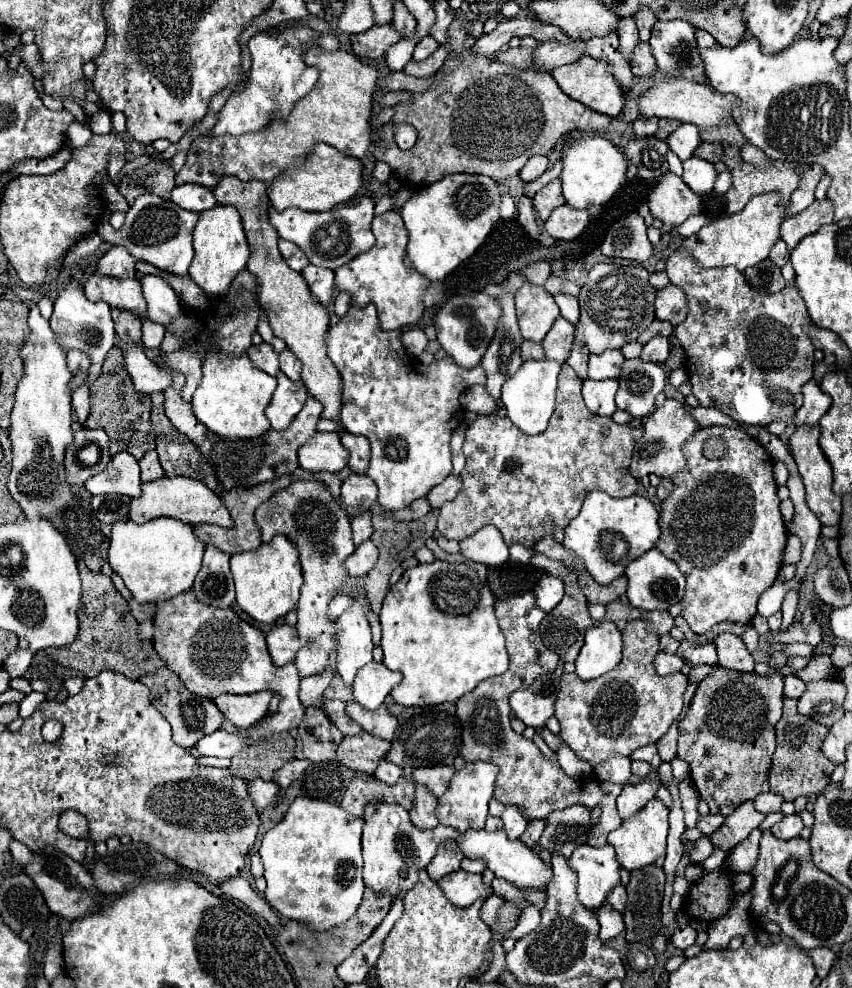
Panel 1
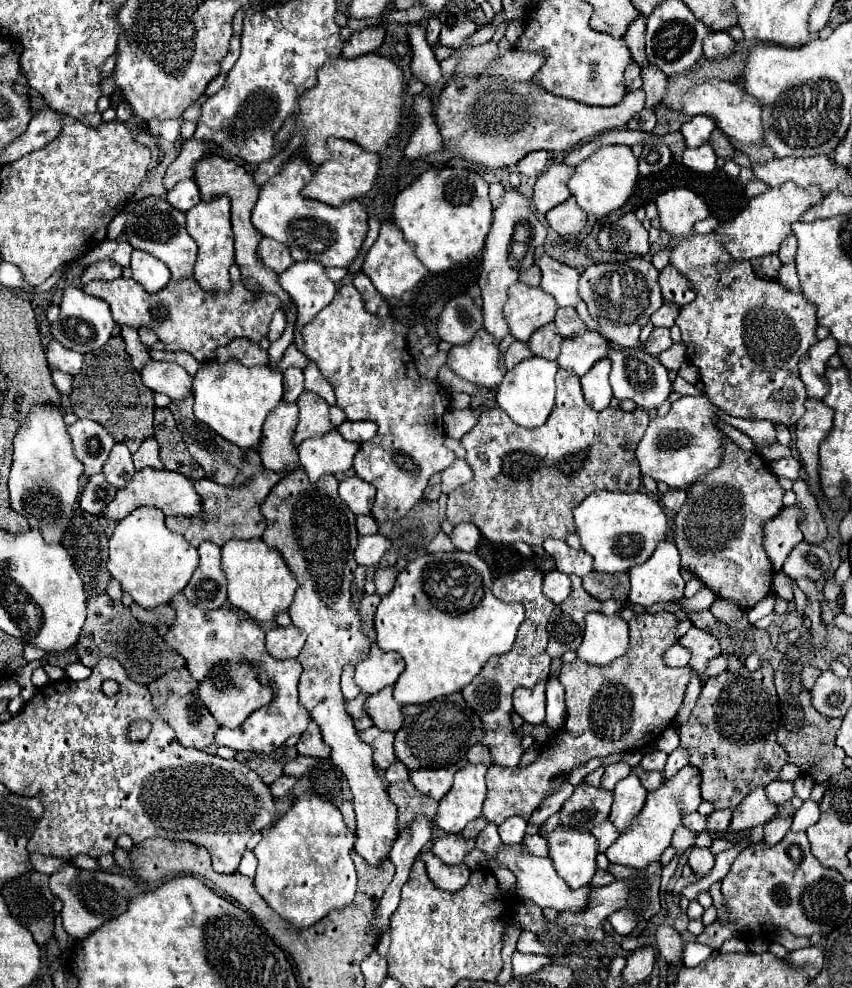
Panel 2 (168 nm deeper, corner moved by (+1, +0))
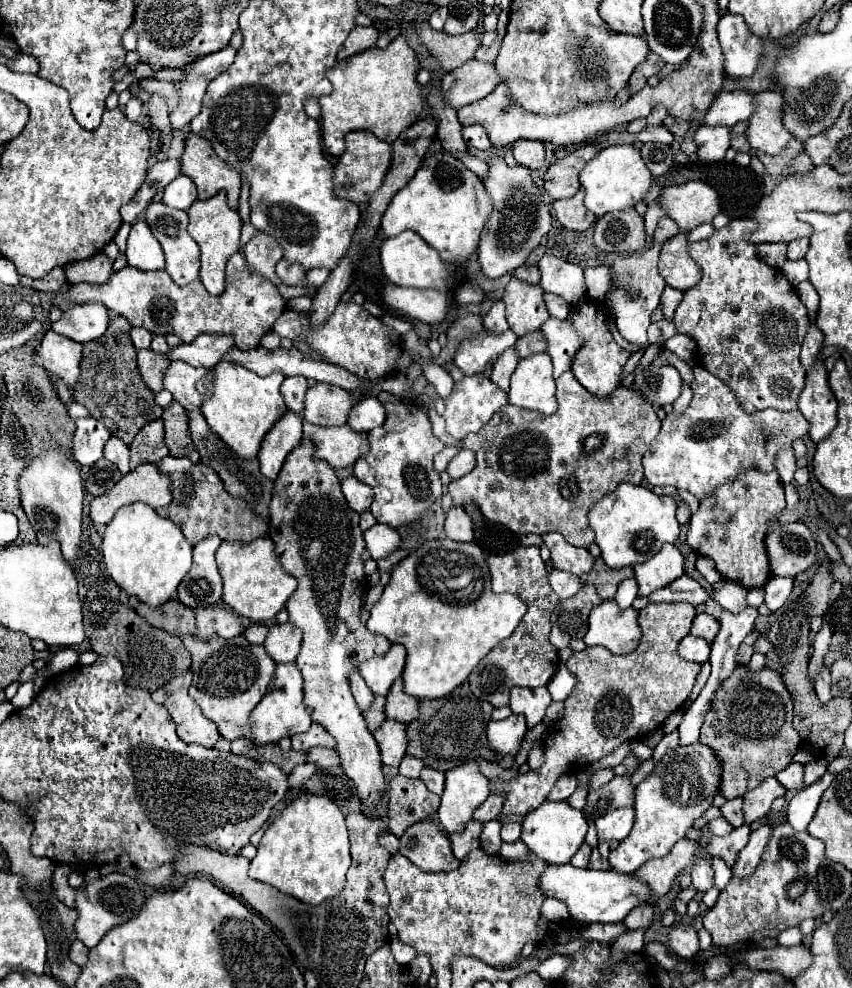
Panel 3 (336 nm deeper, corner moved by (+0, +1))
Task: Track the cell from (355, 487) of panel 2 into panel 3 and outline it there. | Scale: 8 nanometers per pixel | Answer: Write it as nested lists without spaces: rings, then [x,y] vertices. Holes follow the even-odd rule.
[[[350,475],[348,479],[342,481],[342,493],[348,501],[348,505],[356,511],[356,513],[362,513],[362,511],[368,511],[370,505],[372,505],[372,487],[368,487],[366,483],[358,481],[354,475]]]

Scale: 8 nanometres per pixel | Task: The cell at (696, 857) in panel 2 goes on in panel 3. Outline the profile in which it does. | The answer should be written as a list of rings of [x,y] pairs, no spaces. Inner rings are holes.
[[[698,857],[694,861],[694,865],[692,865],[692,885],[696,887],[696,891],[702,891],[702,893],[706,893],[714,885],[712,859]]]

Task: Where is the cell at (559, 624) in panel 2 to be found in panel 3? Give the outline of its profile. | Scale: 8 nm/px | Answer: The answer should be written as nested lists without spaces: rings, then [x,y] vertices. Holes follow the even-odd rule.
[[[582,585],[572,599],[560,601],[560,605],[552,613],[550,643],[560,651],[568,647],[570,641],[582,639],[588,629],[588,615],[592,607],[600,603],[602,599],[592,585]]]

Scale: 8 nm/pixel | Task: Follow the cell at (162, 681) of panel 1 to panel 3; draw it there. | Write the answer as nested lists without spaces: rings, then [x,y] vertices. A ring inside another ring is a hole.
[[[184,671],[182,675],[176,675],[174,679],[170,679],[170,683],[162,685],[158,691],[152,691],[152,699],[160,705],[164,705],[172,717],[172,721],[176,723],[176,731],[178,731],[178,737],[184,741],[184,743],[198,743],[198,745],[204,745],[204,747],[214,747],[214,743],[220,739],[220,733],[218,733],[218,727],[206,719],[202,715],[202,709],[198,707],[198,703],[190,697],[188,689],[190,689],[190,681],[192,681],[192,673],[190,671]]]

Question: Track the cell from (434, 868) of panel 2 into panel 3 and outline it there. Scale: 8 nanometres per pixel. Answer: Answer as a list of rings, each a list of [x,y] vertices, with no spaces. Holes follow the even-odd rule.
[[[416,823],[400,837],[400,853],[422,871],[456,871],[460,861],[452,855],[448,835],[432,823]]]

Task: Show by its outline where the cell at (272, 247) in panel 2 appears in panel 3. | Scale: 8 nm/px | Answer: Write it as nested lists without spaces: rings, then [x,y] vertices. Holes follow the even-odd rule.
[[[258,233],[248,241],[248,245],[242,249],[242,253],[246,255],[248,267],[252,267],[256,273],[272,279],[272,283],[280,283],[280,279],[274,273],[274,267],[282,259],[282,245],[276,239],[272,239],[266,233]]]

